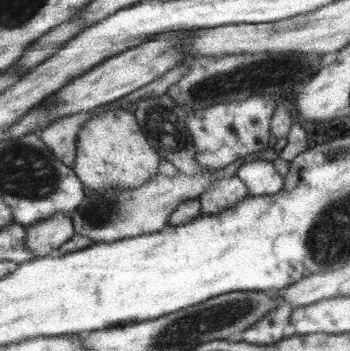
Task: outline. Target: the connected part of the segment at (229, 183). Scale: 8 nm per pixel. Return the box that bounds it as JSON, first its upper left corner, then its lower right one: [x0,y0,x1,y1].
[199,176,249,214]

